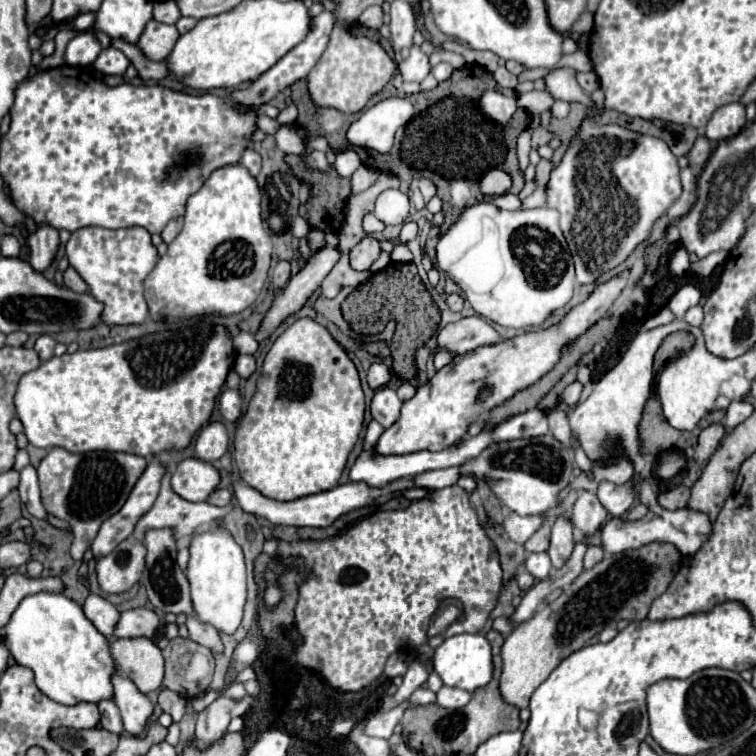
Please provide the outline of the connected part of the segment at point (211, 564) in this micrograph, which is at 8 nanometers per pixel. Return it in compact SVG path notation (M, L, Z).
M218 526L206 532L196 532L190 542L190 560L186 576L192 588L192 602L198 620L212 624L216 630L232 634L244 616L246 604L246 566L244 554L234 536Z

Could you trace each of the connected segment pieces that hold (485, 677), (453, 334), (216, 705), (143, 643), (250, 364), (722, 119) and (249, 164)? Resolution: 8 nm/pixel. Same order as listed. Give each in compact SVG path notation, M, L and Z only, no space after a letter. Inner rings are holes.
M456 634L452 638L446 638L436 650L432 658L434 672L442 678L446 686L456 686L462 690L476 690L480 686L486 686L492 678L492 652L490 644L482 634Z
M480 316L462 318L454 324L448 324L438 334L438 348L452 352L454 356L472 352L480 346L490 346L502 342L500 334L492 328L490 322L486 322Z
M218 696L196 718L194 748L196 750L206 750L214 742L218 742L222 738L222 734L226 732L230 720L234 716L244 716L248 712L248 706L252 706L252 696L246 696L240 702L236 702L228 696Z
M116 638L110 644L110 654L142 694L154 692L162 686L164 658L154 640L148 638Z
M240 356L240 358L236 358L234 368L238 370L238 374L240 374L242 378L248 378L248 376L256 370L256 362L254 362L252 356Z
M740 102L724 104L712 114L712 118L706 126L706 136L712 142L720 142L720 140L736 136L744 124L746 124L744 104L740 104Z
M248 148L248 150L244 152L240 164L246 166L252 176L258 176L258 172L260 172L260 162L262 162L262 160L260 160L260 154L256 154L252 148Z

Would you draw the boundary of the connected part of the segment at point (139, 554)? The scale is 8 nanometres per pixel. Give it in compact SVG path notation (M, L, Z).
M124 540L108 556L96 558L96 576L98 586L106 594L124 594L128 592L144 572L146 548L142 542Z

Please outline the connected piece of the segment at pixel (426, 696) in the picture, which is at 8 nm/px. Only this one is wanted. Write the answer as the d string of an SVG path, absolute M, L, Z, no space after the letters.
M418 688L410 698L412 706L422 706L422 704L430 704L430 702L436 702L436 694L428 688Z

